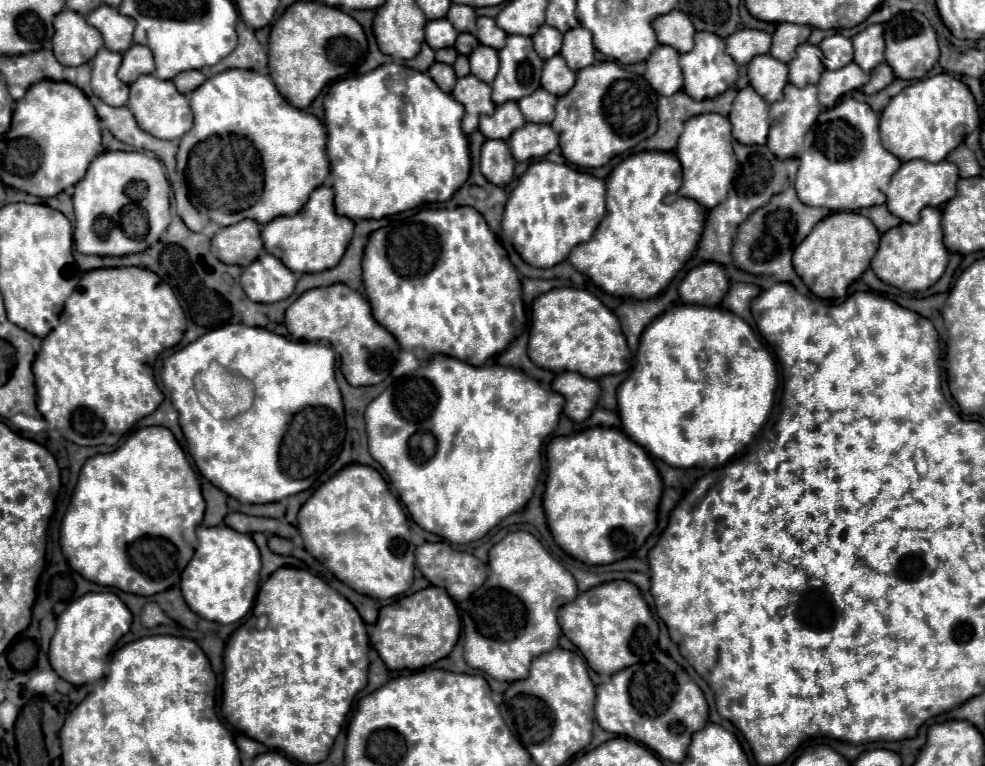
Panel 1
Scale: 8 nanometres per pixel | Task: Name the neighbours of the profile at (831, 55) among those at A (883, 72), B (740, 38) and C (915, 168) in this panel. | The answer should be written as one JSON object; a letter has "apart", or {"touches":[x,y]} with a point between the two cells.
{"A":"apart","B":"apart","C":"apart"}

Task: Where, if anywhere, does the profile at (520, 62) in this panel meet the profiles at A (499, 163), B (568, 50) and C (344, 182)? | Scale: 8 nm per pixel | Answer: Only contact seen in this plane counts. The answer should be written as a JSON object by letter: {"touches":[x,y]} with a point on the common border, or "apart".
{"A":"apart","B":"apart","C":"apart"}

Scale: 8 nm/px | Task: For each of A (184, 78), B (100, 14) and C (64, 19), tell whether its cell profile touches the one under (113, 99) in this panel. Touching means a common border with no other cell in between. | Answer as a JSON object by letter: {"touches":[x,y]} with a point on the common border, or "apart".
{"A":"apart","B":{"touches":[113,50]},"C":{"touches":[98,49]}}

